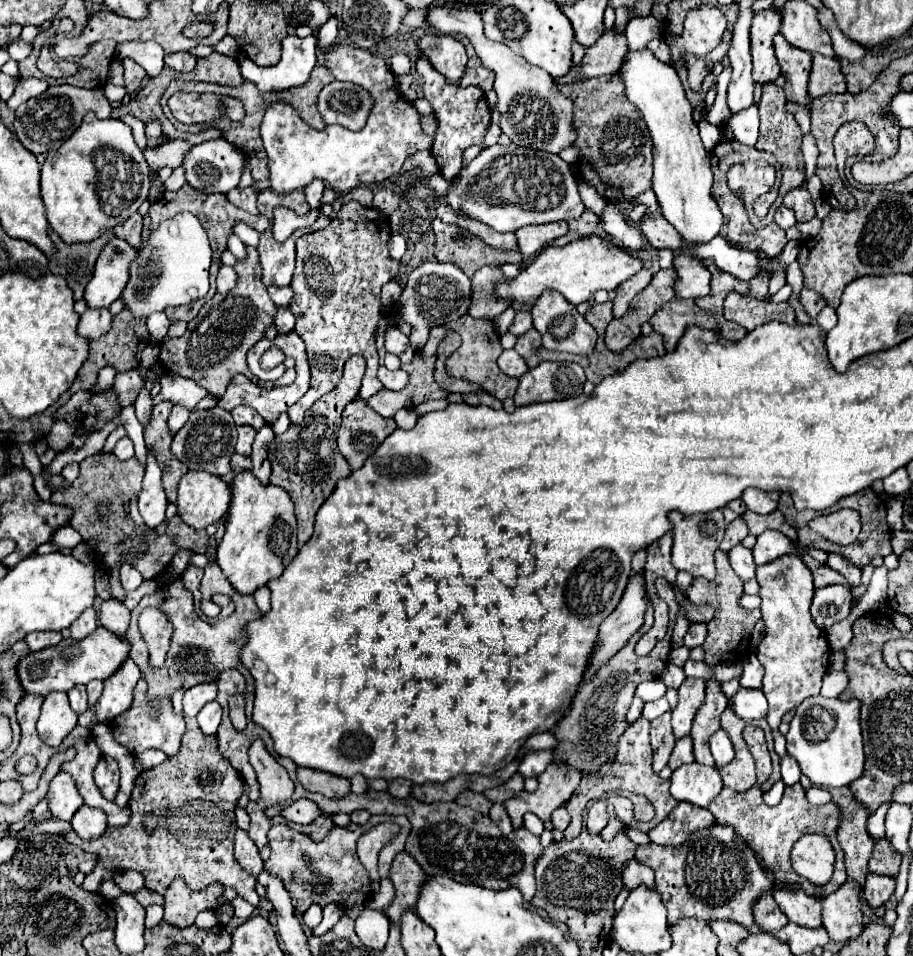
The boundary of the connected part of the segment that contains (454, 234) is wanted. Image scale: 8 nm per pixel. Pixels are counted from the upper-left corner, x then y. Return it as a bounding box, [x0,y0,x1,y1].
[432,218,522,276]

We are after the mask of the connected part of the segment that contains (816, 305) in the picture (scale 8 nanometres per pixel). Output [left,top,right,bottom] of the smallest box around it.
[800,288,826,322]

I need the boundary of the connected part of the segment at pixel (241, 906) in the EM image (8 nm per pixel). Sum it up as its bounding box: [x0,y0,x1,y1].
[232,896,254,920]

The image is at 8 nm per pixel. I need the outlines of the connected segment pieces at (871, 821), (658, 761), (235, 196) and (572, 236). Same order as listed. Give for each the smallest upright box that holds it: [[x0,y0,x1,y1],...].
[[866,804,890,840],[650,712,676,774],[228,186,258,214],[544,210,598,246]]

